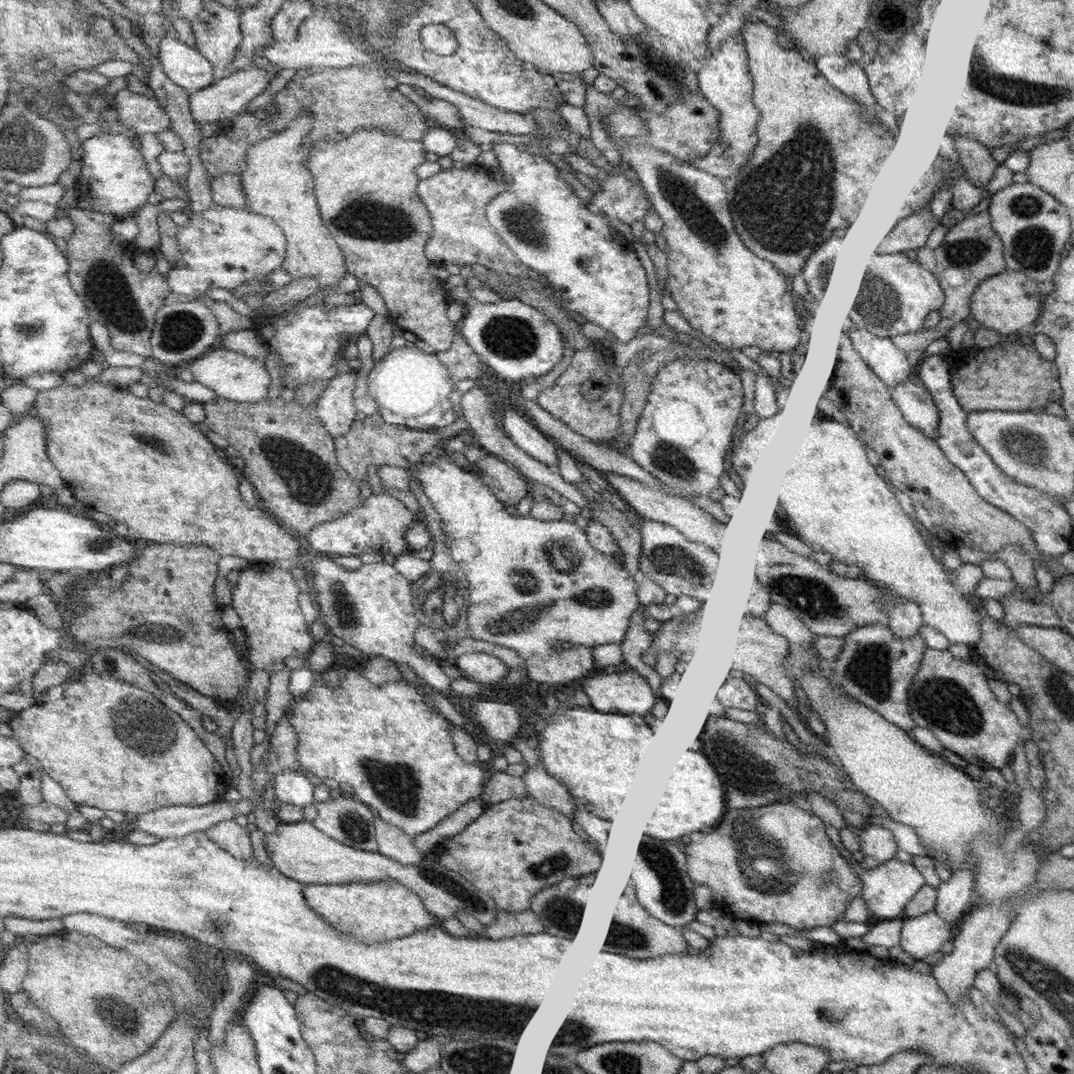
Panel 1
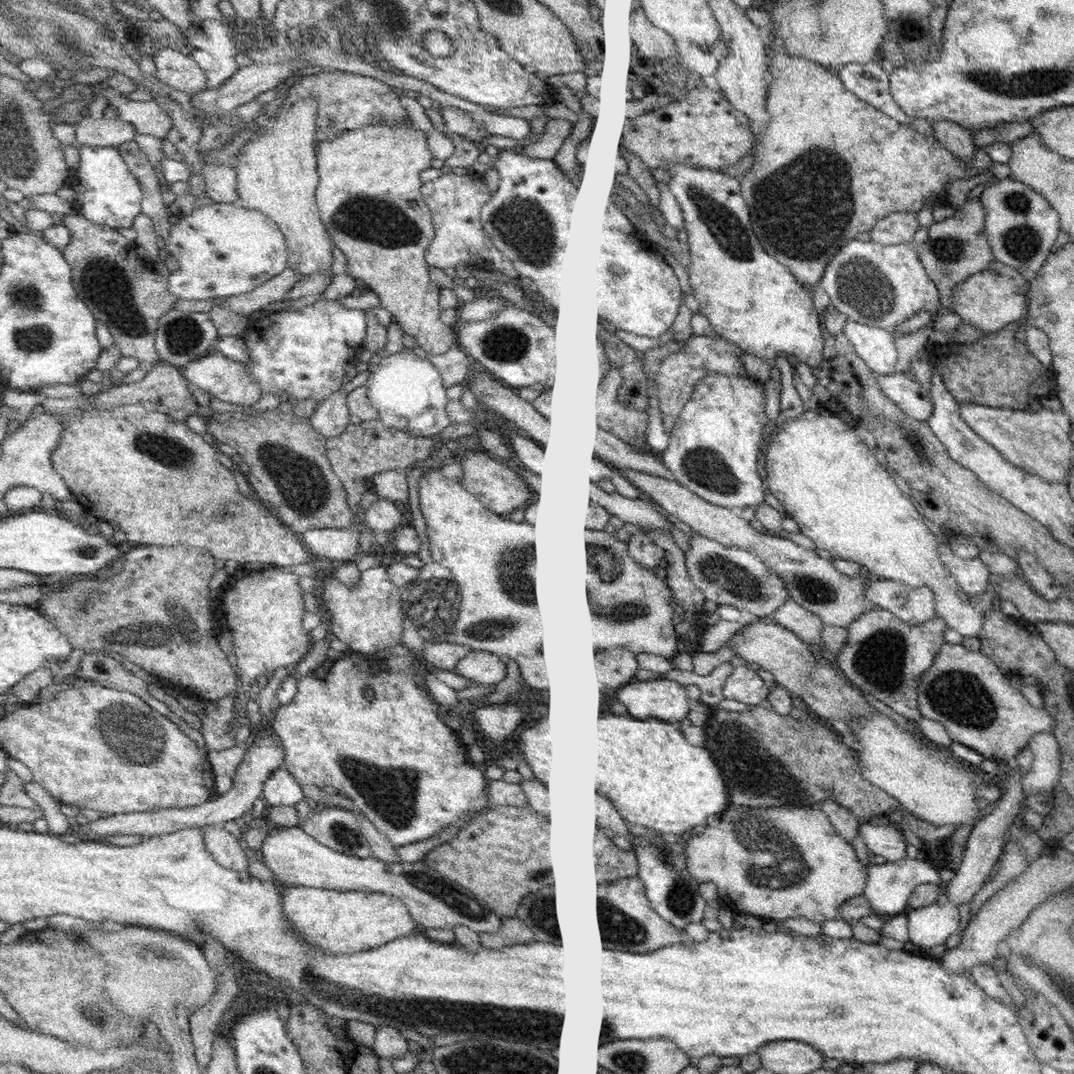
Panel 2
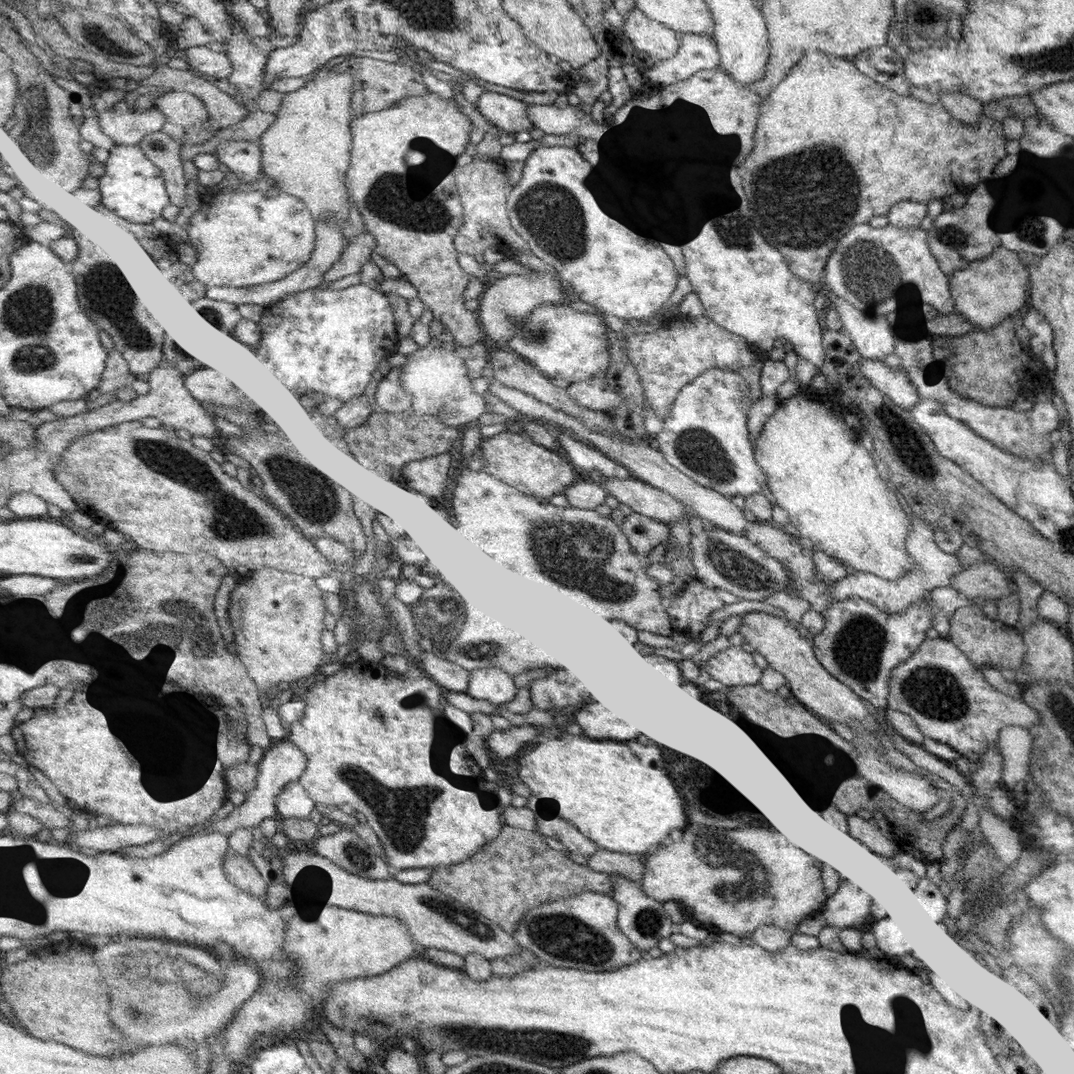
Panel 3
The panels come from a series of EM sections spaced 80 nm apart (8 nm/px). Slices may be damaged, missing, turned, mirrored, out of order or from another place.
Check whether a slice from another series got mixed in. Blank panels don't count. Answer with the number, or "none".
none

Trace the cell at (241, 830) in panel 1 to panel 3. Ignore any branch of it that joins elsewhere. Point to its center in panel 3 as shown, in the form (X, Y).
(244, 874)

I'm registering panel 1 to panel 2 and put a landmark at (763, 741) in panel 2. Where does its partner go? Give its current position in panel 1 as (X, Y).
(755, 746)

